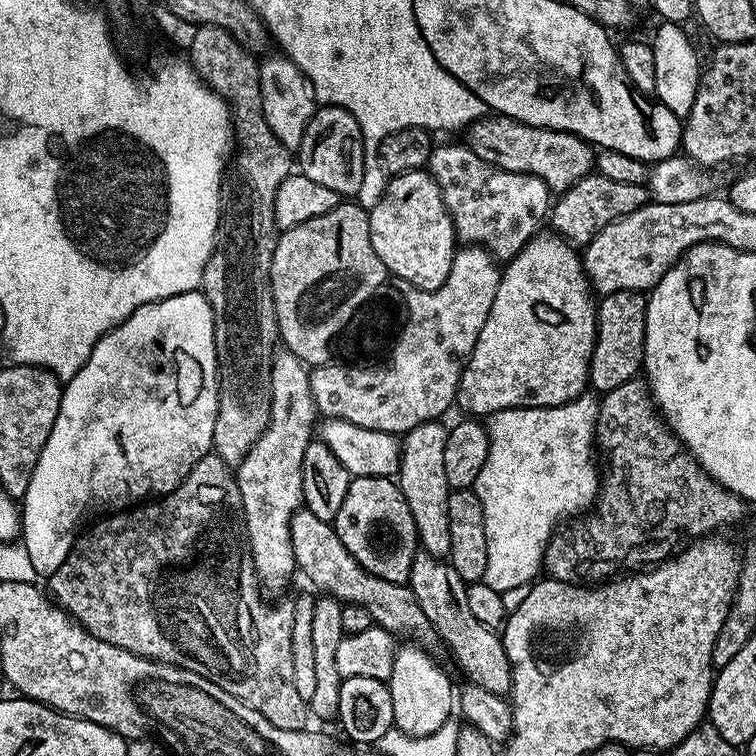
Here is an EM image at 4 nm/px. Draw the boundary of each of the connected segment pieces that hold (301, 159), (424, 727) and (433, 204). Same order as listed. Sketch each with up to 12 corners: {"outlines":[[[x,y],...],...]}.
{"outlines":[[[317,107],[299,175],[352,198],[362,186],[362,130],[345,108]],[[416,642],[397,647],[393,725],[434,734],[454,712],[452,680]],[[389,179],[368,213],[396,280],[438,290],[458,251],[436,179]]]}

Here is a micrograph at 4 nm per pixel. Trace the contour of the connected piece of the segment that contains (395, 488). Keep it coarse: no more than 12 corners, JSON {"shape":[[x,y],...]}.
{"shape":[[353,478],[334,527],[367,572],[408,583],[414,514],[395,479]]}

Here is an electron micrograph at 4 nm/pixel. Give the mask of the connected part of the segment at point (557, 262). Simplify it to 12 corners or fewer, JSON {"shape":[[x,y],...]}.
{"shape":[[555,231],[503,265],[456,404],[585,395],[597,303]]}

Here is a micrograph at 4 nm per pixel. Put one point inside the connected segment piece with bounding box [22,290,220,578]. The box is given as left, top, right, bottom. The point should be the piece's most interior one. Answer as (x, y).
(136, 419)

